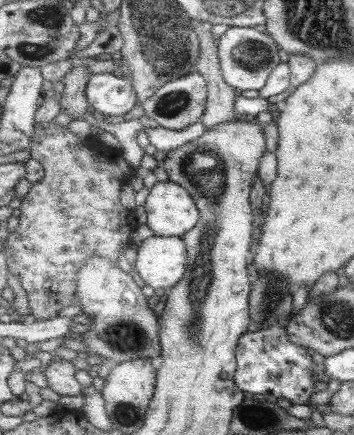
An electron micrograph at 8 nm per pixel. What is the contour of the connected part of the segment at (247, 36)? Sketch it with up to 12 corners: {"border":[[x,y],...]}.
{"border":[[248,27],[219,40],[225,80],[260,91],[280,59],[277,40]]}

